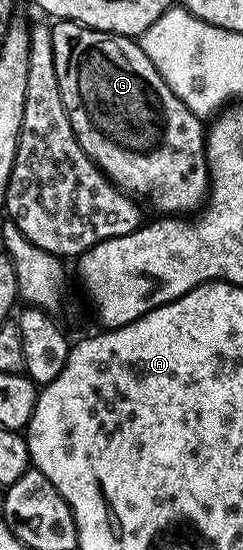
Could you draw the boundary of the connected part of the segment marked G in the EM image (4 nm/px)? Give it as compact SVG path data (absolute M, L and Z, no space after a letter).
M56 20L51 30L62 106L68 112L68 121L82 150L121 192L133 198L145 196L160 211L157 213L195 213L210 191L206 128L201 117L194 115L170 90L133 37L99 32L73 20Z

